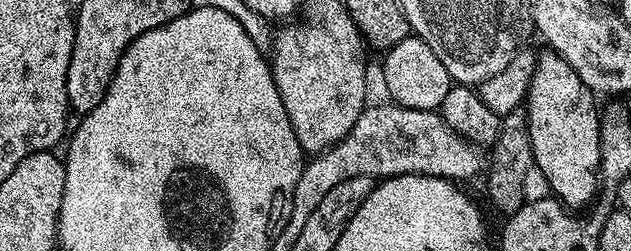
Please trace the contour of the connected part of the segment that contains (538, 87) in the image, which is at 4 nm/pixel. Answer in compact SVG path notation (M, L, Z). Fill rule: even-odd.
M550 50L538 53L533 82L525 101L527 133L531 139L534 167L545 174L551 196L568 210L586 209L596 199L595 191L601 188L601 112L595 109L595 100L596 93L590 92L585 82L577 78L577 70L573 70L565 58Z

